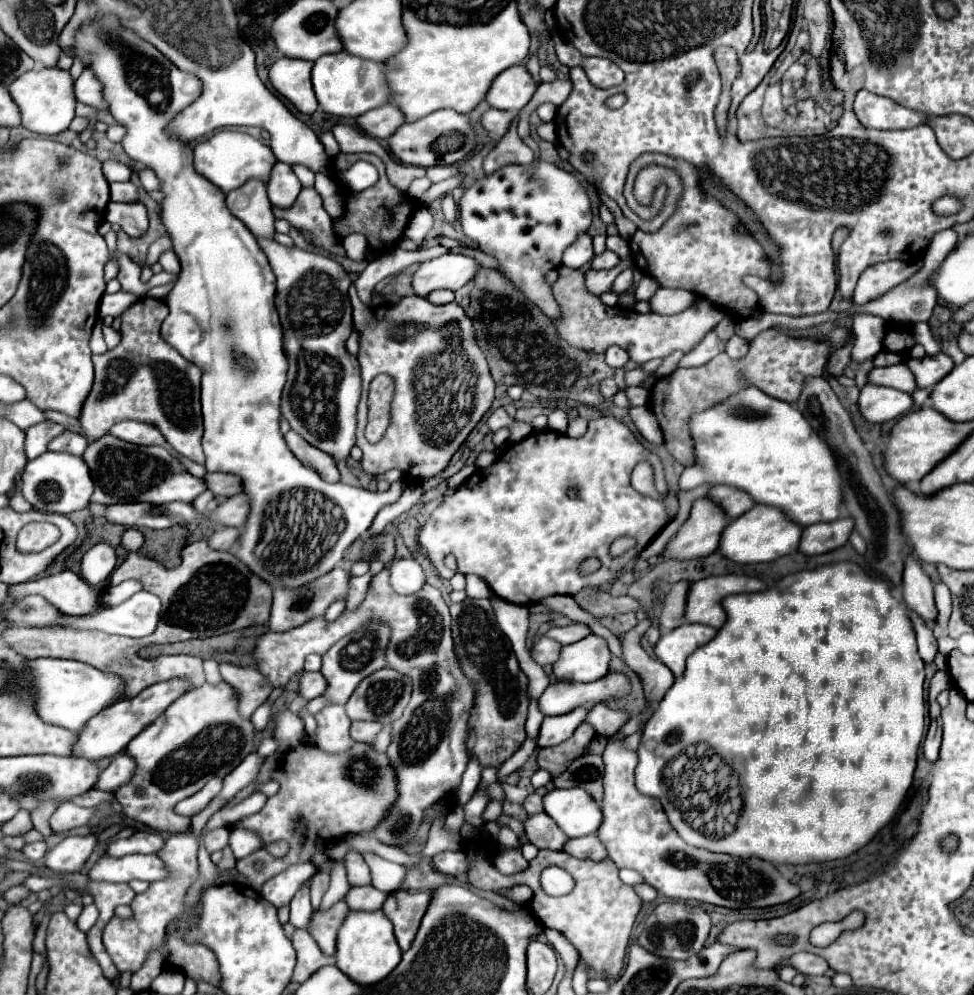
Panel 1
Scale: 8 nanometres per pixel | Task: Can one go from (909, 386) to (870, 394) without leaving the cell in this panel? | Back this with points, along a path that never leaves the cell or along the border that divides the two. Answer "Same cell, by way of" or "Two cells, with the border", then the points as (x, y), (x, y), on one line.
Two cells, with the border (867, 384), (880, 385), (883, 387), (894, 387), (895, 389), (900, 389), (901, 391), (905, 391), (905, 393), (911, 394)

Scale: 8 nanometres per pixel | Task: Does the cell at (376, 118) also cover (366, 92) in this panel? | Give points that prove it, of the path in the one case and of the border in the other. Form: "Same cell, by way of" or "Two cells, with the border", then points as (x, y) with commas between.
Two cells, with the border (354, 120), (357, 117), (363, 115), (363, 113), (369, 112), (371, 109), (381, 108), (383, 105), (386, 105), (389, 102)

